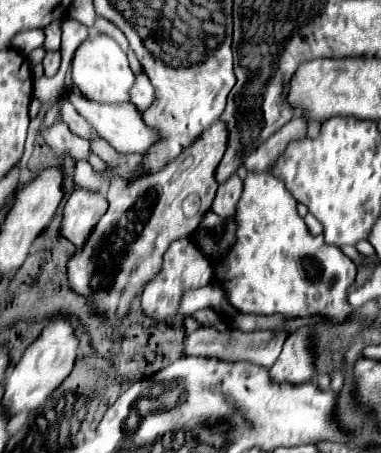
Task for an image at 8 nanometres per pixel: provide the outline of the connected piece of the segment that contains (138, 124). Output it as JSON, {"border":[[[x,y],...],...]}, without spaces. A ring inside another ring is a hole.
{"border":[[[71,94],[69,102],[75,106],[75,110],[85,116],[91,126],[97,130],[97,134],[101,138],[105,138],[117,152],[123,154],[147,154],[147,150],[159,140],[159,134],[155,128],[147,126],[141,118],[141,114],[137,112],[137,108],[133,106],[97,106],[95,102],[85,102],[85,98],[81,98],[79,94]]]}

